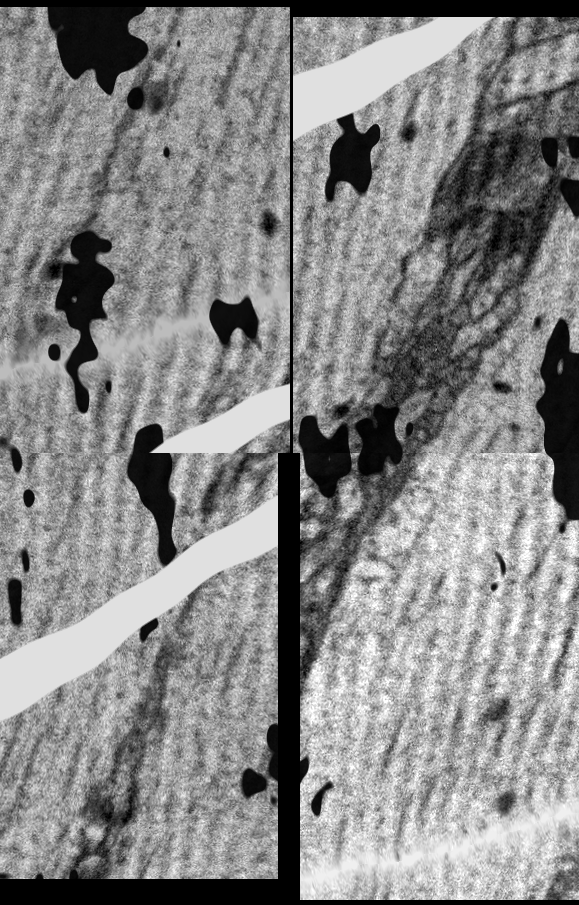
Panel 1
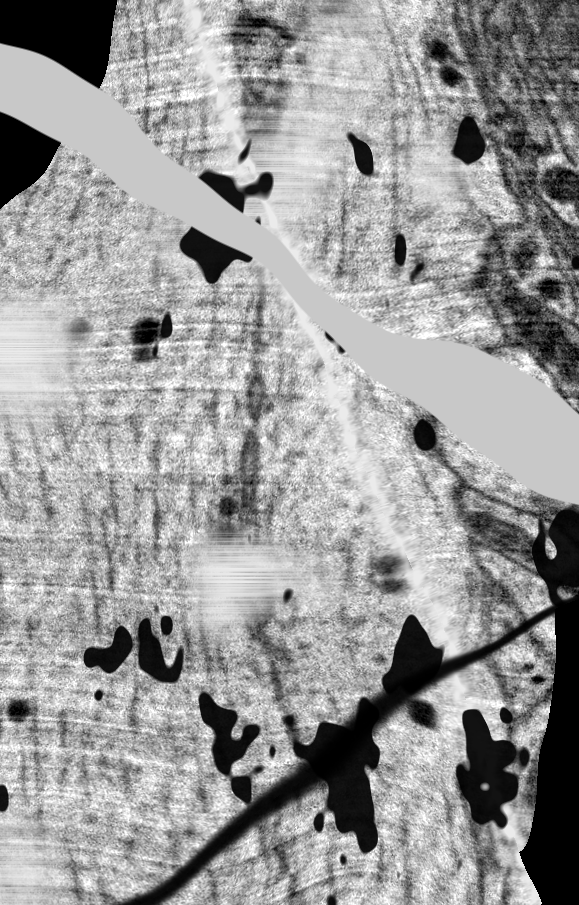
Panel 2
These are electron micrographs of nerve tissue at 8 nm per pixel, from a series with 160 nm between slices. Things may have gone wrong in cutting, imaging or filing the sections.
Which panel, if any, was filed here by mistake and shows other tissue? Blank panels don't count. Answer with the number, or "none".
none

